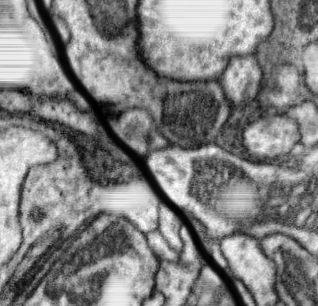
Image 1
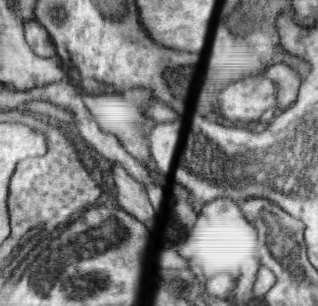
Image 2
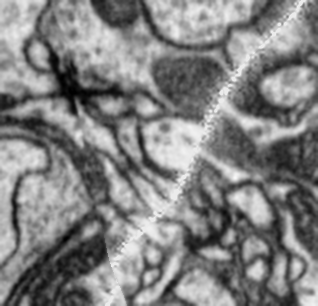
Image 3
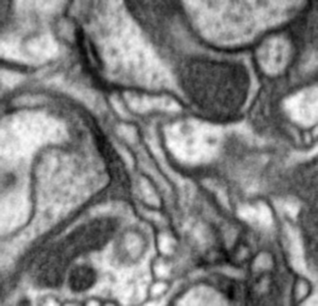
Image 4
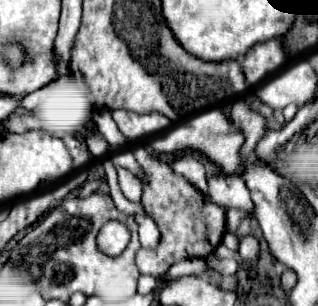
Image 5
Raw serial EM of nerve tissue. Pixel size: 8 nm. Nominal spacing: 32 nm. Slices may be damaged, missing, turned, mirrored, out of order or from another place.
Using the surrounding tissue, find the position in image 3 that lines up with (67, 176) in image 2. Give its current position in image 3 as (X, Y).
(65, 191)

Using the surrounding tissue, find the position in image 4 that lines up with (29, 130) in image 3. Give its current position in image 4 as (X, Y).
(49, 103)

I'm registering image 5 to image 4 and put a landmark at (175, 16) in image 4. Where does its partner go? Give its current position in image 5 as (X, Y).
(159, 31)

